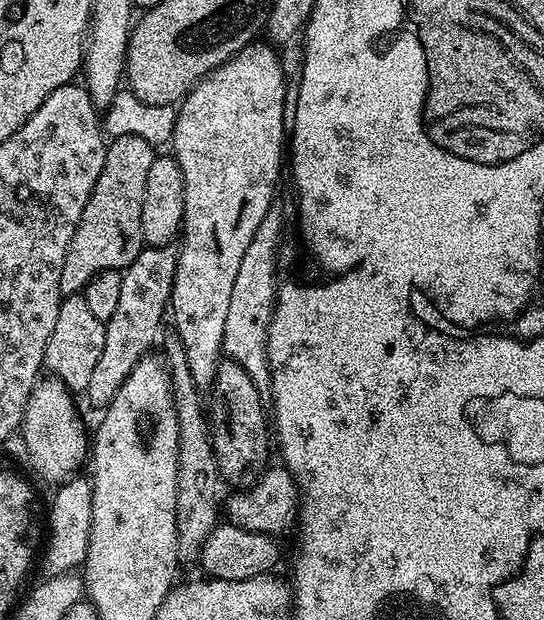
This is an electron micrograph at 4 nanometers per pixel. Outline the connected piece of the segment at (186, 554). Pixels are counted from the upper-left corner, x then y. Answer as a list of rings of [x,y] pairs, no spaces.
[[[169,336],[165,342],[164,361],[169,367],[173,379],[173,402],[177,406],[177,419],[179,420],[179,472],[177,473],[177,503],[175,504],[175,524],[177,525],[177,557],[182,563],[196,563],[201,557],[201,549],[211,536],[211,532],[219,525],[219,507],[223,502],[223,483],[221,473],[217,471],[217,461],[213,455],[213,443],[209,441],[207,433],[207,414],[201,411],[197,403],[198,387],[193,384],[193,377],[187,364],[185,346],[175,336]]]

